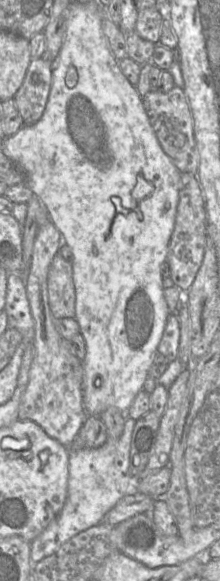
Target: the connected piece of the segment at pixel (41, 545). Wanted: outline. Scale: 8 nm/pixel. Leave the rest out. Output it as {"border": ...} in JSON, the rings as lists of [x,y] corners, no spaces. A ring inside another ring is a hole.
{"border":[[[127,416],[122,435],[117,439],[107,439],[98,448],[68,448],[67,498],[60,513],[31,541],[30,560],[33,564],[55,553],[80,532],[100,524],[119,500],[138,492],[140,480],[130,473],[131,436],[135,423],[136,420]]]}

